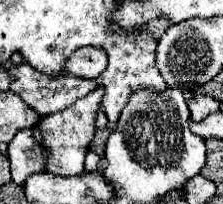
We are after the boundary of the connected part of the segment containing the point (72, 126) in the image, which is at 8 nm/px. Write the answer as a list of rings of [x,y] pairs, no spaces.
[[[97,87],[93,93],[71,105],[71,109],[63,109],[59,113],[47,115],[33,127],[33,137],[37,145],[43,145],[43,149],[47,151],[47,163],[45,163],[47,173],[71,177],[83,171],[83,161],[95,133],[95,111],[101,107],[101,97],[103,97],[103,89]]]

